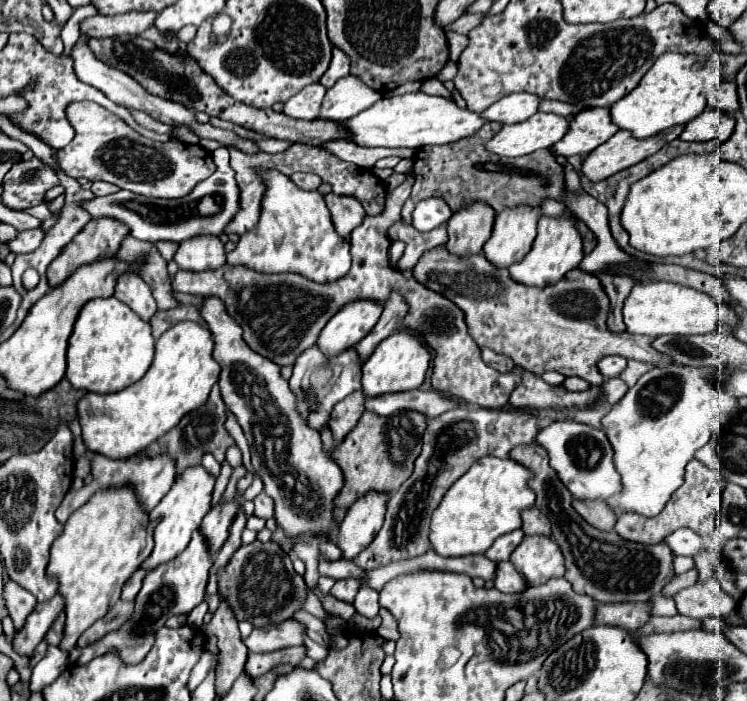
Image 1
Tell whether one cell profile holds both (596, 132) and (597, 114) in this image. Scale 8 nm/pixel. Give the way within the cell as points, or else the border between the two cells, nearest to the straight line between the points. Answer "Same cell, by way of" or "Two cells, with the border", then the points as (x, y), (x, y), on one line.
Same cell, by way of (593, 123)

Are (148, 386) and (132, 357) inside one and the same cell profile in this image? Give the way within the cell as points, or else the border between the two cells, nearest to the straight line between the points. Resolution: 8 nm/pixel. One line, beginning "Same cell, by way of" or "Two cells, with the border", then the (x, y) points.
Two cells, with the border (86, 392), (100, 394), (116, 393), (137, 383), (139, 379), (143, 378), (143, 375), (147, 374), (153, 362), (156, 340)

